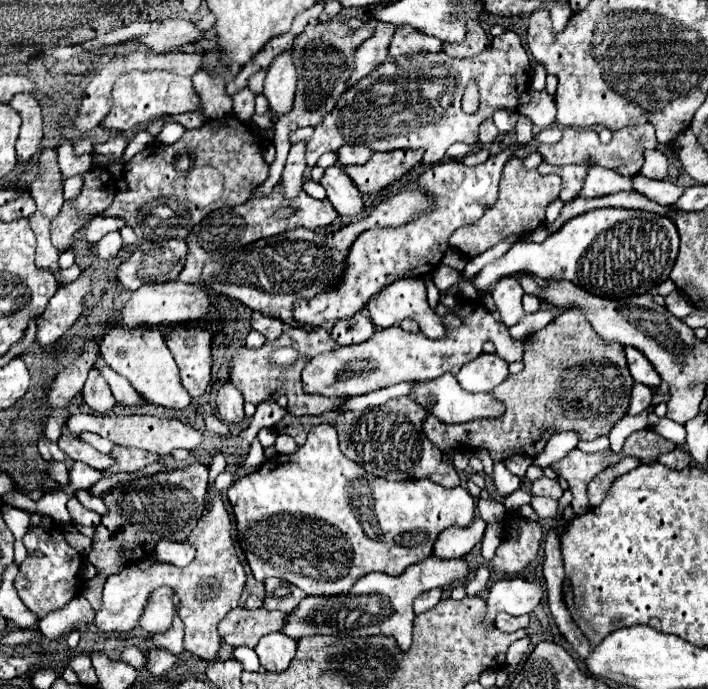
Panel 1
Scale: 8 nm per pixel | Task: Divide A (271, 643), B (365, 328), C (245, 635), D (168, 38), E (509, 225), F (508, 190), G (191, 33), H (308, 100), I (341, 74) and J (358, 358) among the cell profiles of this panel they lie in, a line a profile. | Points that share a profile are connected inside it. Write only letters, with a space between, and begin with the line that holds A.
A
B
C
D G
E F
H I
J

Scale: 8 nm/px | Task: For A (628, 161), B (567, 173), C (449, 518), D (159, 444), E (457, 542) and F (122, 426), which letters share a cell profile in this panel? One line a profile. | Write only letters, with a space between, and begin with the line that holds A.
A
B
C
D F
E

